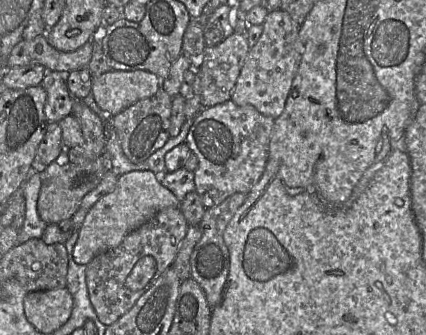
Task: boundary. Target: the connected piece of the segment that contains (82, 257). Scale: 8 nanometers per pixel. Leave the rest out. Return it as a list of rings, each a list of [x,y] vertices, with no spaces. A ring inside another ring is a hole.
[[[131,171],[118,176],[115,189],[101,197],[89,210],[79,237],[73,248],[74,261],[87,265],[93,258],[109,249],[117,247],[132,231],[139,228],[160,210],[168,207],[180,208],[181,202],[149,171]]]

